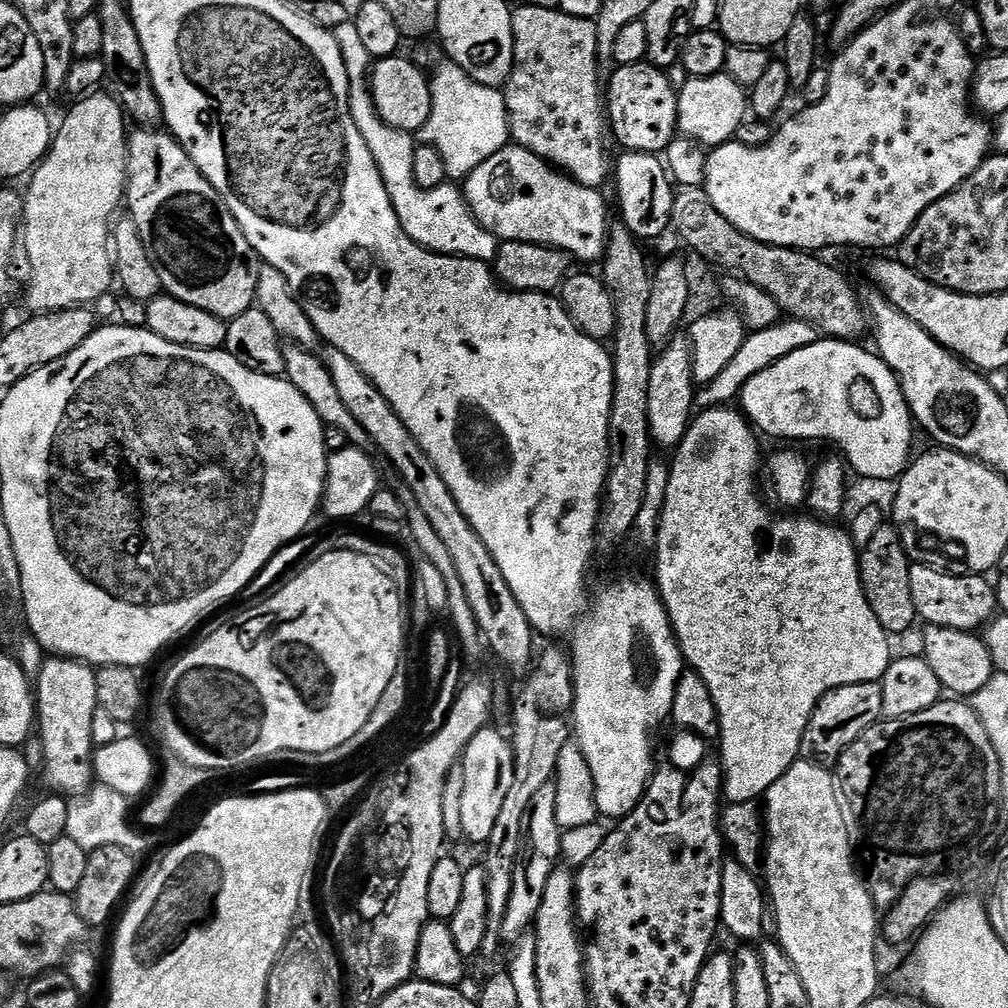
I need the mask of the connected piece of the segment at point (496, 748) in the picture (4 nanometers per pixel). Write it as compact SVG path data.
M492 726L484 727L475 734L473 740L465 746L462 755L462 773L465 792L462 794L462 830L465 837L474 843L483 845L494 834L494 822L498 822L498 813L502 811L502 801L510 786L514 783L514 762L509 737L495 732Z

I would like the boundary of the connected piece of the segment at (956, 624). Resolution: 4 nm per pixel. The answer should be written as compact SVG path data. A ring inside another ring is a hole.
M913 563L908 569L910 594L914 598L916 615L925 625L933 624L950 630L975 633L983 629L997 615L996 589L983 575L955 576L952 572L939 572L928 564Z

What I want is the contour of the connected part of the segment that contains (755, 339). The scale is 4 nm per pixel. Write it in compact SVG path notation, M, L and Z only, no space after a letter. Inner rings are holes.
M791 318L781 319L780 323L761 332L745 335L738 354L734 354L734 358L730 358L726 370L722 370L722 374L718 374L718 378L714 378L697 391L695 407L703 410L731 405L739 397L746 382L750 382L750 378L754 378L754 374L766 370L766 366L774 366L774 362L786 358L786 354L794 354L794 350L802 350L802 346L810 346L816 339L818 339L818 333L812 325L806 323L805 320Z

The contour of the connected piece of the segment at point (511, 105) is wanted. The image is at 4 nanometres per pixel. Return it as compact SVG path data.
M528 2L525 8L517 7L513 11L512 29L516 63L512 65L512 77L503 89L511 139L519 148L538 154L538 158L582 186L603 189L604 183L610 180L609 137L606 135L606 96L602 91L602 80L600 84L602 68L598 63L600 47L595 23L574 18L559 8L539 8Z

